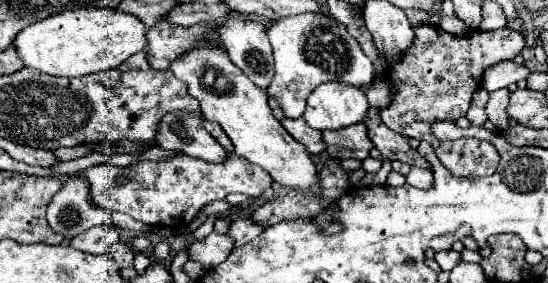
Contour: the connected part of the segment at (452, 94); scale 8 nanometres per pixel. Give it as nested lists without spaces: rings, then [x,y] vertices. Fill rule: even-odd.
[[[418,25],[414,27],[414,33],[414,45],[390,67],[394,99],[380,111],[380,115],[382,121],[396,133],[432,143],[430,125],[434,121],[456,121],[464,117],[470,107],[472,93],[482,85],[484,69],[498,61],[514,59],[524,47],[524,37],[508,27],[494,33],[472,31],[464,37],[456,37],[434,25]]]

